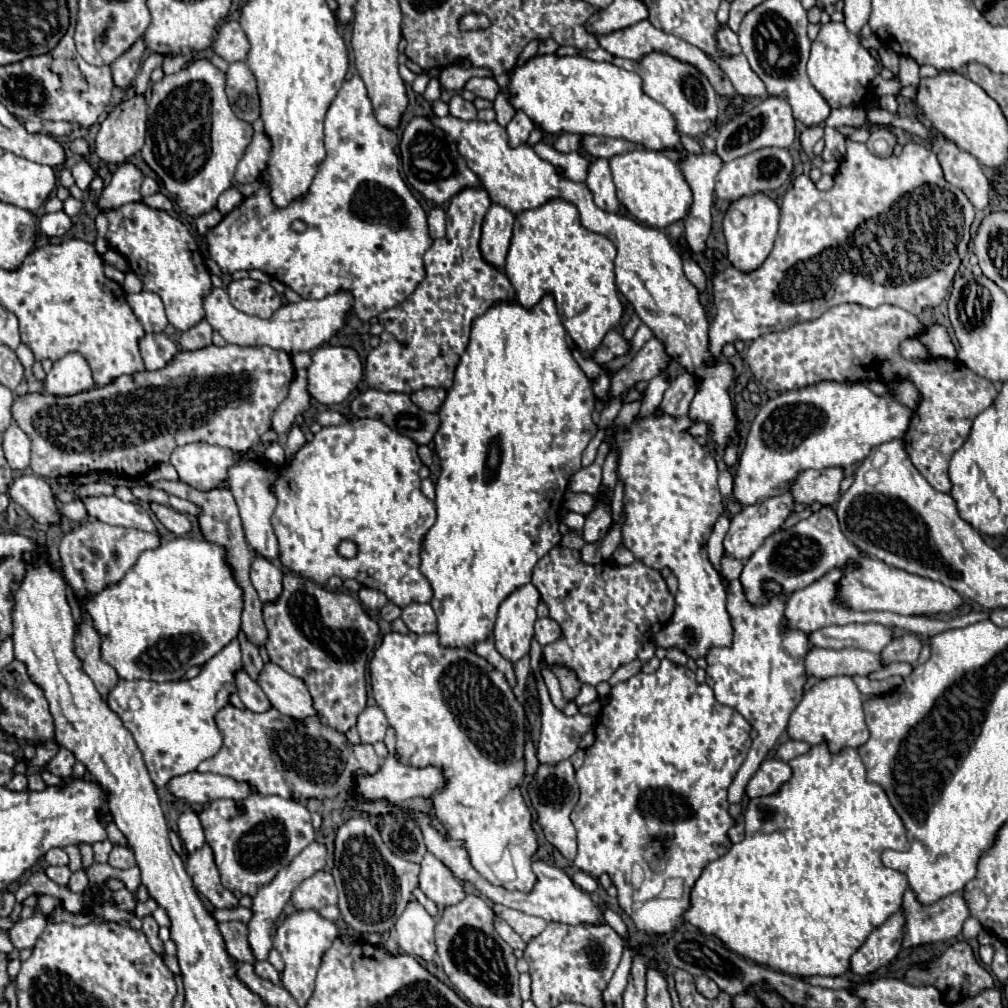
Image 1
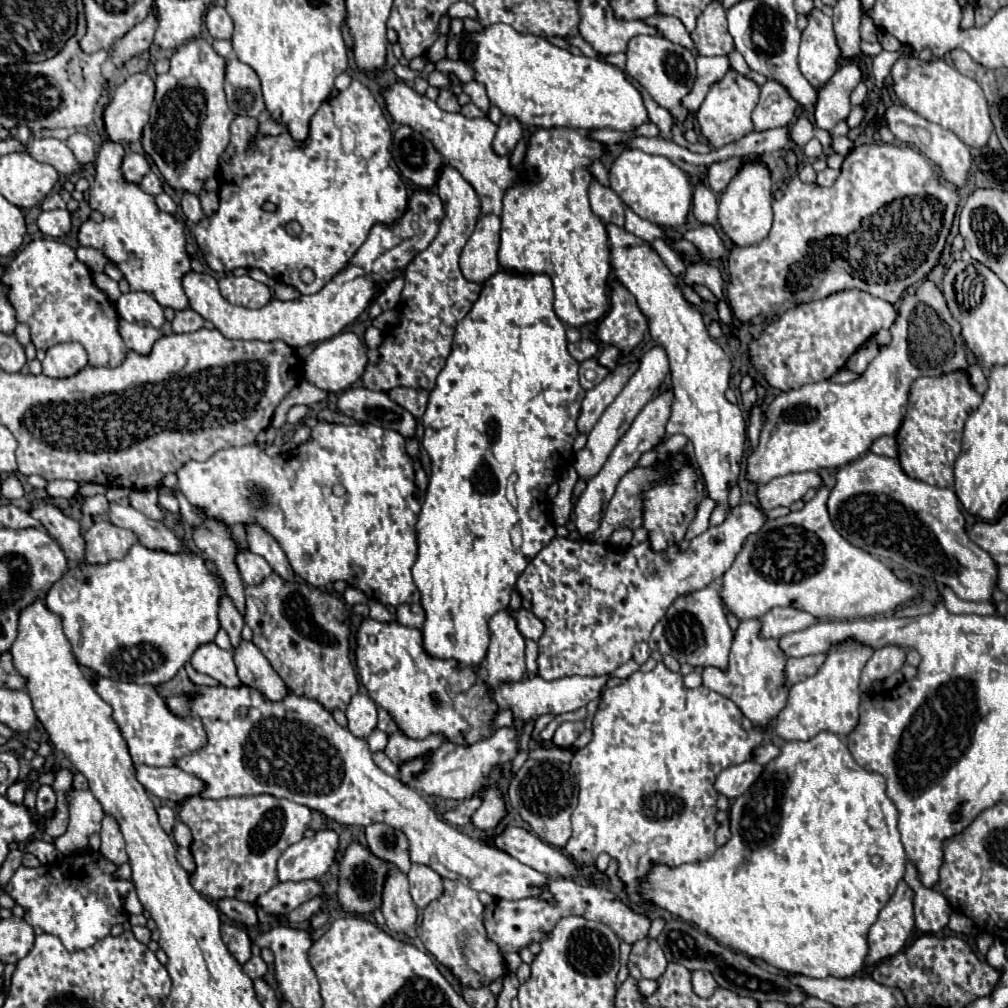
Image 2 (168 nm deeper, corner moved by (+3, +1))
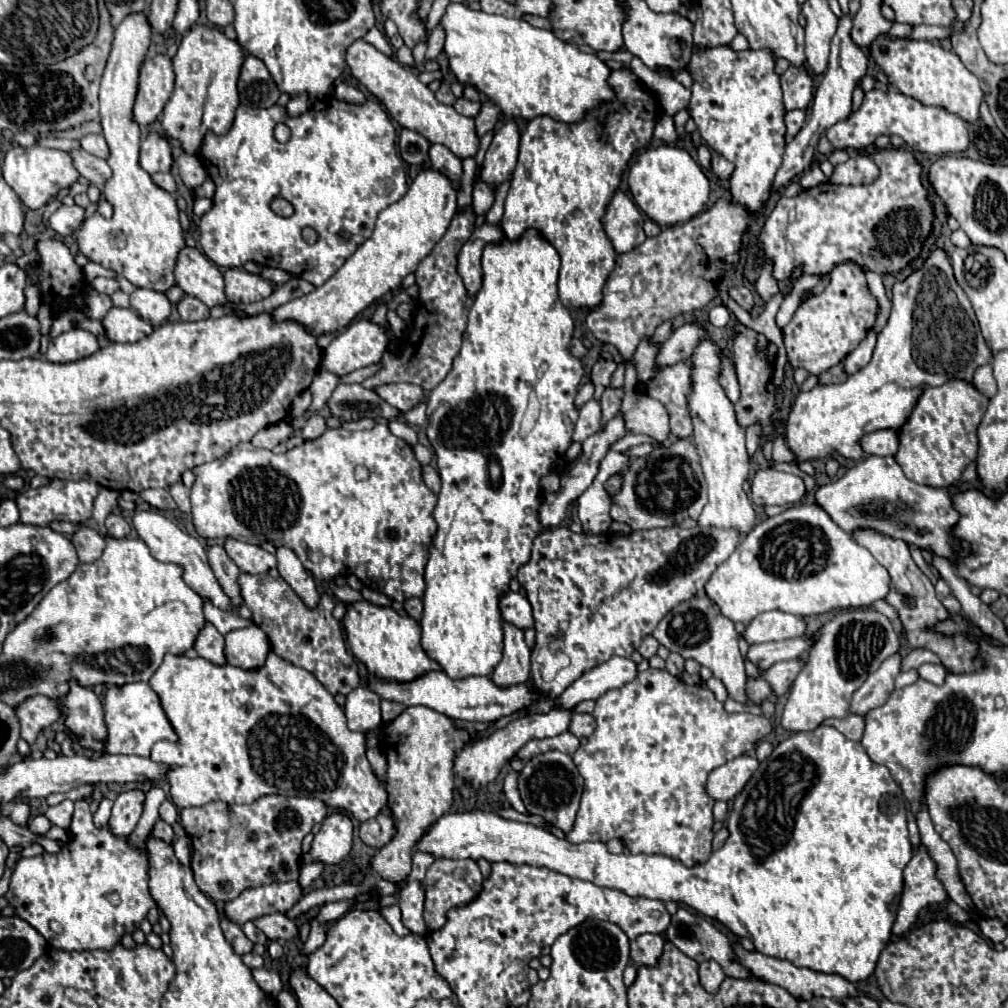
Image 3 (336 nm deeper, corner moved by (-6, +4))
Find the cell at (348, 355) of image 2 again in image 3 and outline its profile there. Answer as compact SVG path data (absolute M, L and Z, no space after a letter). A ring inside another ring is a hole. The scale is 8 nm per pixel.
M355 320L351 322L345 332L341 332L325 350L323 350L323 368L327 368L329 372L335 372L339 376L343 374L349 374L357 368L363 368L363 366L369 366L369 364L375 364L381 360L381 356L385 354L385 348L389 344L389 334L387 334L387 328L383 324L375 324L373 320Z

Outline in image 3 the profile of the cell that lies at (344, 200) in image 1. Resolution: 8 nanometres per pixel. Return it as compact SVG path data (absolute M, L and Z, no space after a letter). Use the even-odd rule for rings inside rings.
M325 96L315 100L305 114L295 118L287 116L285 106L279 104L273 108L251 108L241 104L231 130L225 136L207 132L197 156L215 182L213 208L199 224L199 244L205 256L221 268L241 268L247 260L253 260L261 266L281 268L315 286L329 280L349 254L357 250L357 244L371 236L377 214L407 192L403 160L395 148L395 128L387 112L373 100L357 106L341 102L335 96ZM279 122L291 128L291 138L285 144L279 144L273 138L273 128ZM275 198L287 198L293 204L295 214L291 218L277 216L271 210ZM305 226L311 226L319 234L319 240L313 246L301 240L301 230ZM339 232L347 232L349 240L341 240Z

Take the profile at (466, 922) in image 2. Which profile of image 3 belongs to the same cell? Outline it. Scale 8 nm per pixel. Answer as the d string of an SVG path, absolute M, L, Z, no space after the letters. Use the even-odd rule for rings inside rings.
M435 860L429 866L429 872L423 878L423 892L425 892L425 910L423 918L427 924L427 930L439 930L447 920L447 910L455 906L469 904L481 890L483 876L479 872L479 866L473 860Z

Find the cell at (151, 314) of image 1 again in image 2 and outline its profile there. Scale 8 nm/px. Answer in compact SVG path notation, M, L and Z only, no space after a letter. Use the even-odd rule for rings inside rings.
M130 291L130 293L122 295L116 301L116 309L118 309L120 317L130 323L152 325L156 329L160 329L164 325L164 311L162 311L160 303L144 291Z

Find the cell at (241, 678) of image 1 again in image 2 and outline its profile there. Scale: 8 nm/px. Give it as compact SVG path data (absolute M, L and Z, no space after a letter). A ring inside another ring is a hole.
M208 643L196 649L190 663L198 673L218 679L224 687L242 687L236 675L236 663L232 663L232 651L224 651L214 643Z

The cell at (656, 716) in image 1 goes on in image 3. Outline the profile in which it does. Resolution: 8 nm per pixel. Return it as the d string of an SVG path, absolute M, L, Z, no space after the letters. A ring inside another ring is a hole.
M645 670L645 672L639 672L637 678L621 688L615 688L615 690L609 690L605 692L599 700L597 700L597 706L593 710L593 716L597 720L597 728L595 732L587 738L587 744L583 744L581 750L577 750L573 754L573 762L575 766L579 768L583 780L585 780L585 786L583 786L583 794L581 794L581 806L579 806L579 812L577 812L577 818L575 818L575 824L573 828L565 834L565 838L573 844L579 844L579 842L587 842L587 840L595 840L595 842L607 842L611 838L619 838L633 854L663 854L663 856L669 856L673 860L679 860L679 862L705 862L707 856L709 856L709 850L705 846L711 846L711 840L713 840L713 804L715 800L711 800L707 794L705 794L705 780L707 780L707 774L725 764L727 760L733 760L741 754L747 754L749 750L753 750L753 746L771 732L771 724L767 718L763 716L755 716L755 714L729 714L725 712L723 704L715 700L713 692L703 686L703 684L693 684L693 686L687 686L681 678L677 676L671 676L667 670Z

